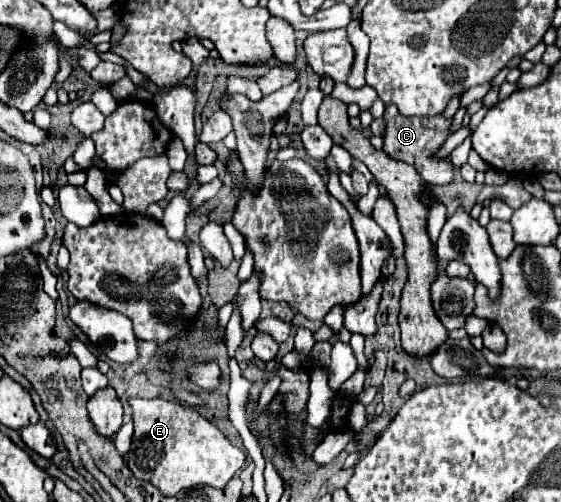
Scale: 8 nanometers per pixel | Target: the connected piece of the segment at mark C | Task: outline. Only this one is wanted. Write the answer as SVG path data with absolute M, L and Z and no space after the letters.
M393 104L385 106L385 134L383 134L383 150L401 162L411 164L423 180L431 180L433 184L451 184L453 182L453 164L449 158L435 158L437 150L445 144L451 132L453 118L439 116L401 116Z

